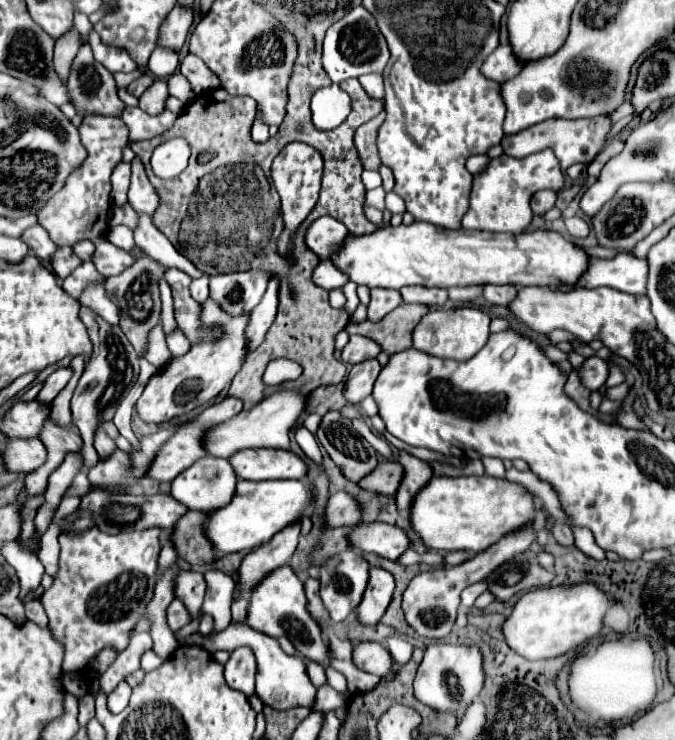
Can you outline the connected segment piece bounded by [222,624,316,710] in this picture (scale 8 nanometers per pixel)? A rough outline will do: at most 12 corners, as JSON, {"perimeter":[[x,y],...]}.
{"perimeter":[[246,624],[222,630],[226,652],[256,656],[256,694],[276,710],[312,708],[306,662]]}

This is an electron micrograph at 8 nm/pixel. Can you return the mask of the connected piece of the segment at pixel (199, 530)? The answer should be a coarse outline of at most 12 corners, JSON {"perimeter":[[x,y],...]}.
{"perimeter":[[190,510],[174,524],[172,542],[190,564],[220,558],[204,530],[208,512]]}

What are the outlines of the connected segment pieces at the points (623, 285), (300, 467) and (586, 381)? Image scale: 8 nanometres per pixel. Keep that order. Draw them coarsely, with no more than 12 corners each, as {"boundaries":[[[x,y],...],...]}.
{"boundaries":[[[590,258],[576,286],[646,294],[646,258]],[[240,450],[230,458],[244,480],[300,480],[308,464],[292,450]],[[592,356],[580,368],[582,384],[600,390],[608,378],[608,362]]]}

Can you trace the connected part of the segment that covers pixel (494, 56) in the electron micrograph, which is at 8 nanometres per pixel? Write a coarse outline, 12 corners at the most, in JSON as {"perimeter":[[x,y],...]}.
{"perimeter":[[498,46],[482,64],[482,74],[498,84],[524,66],[510,46]]}

